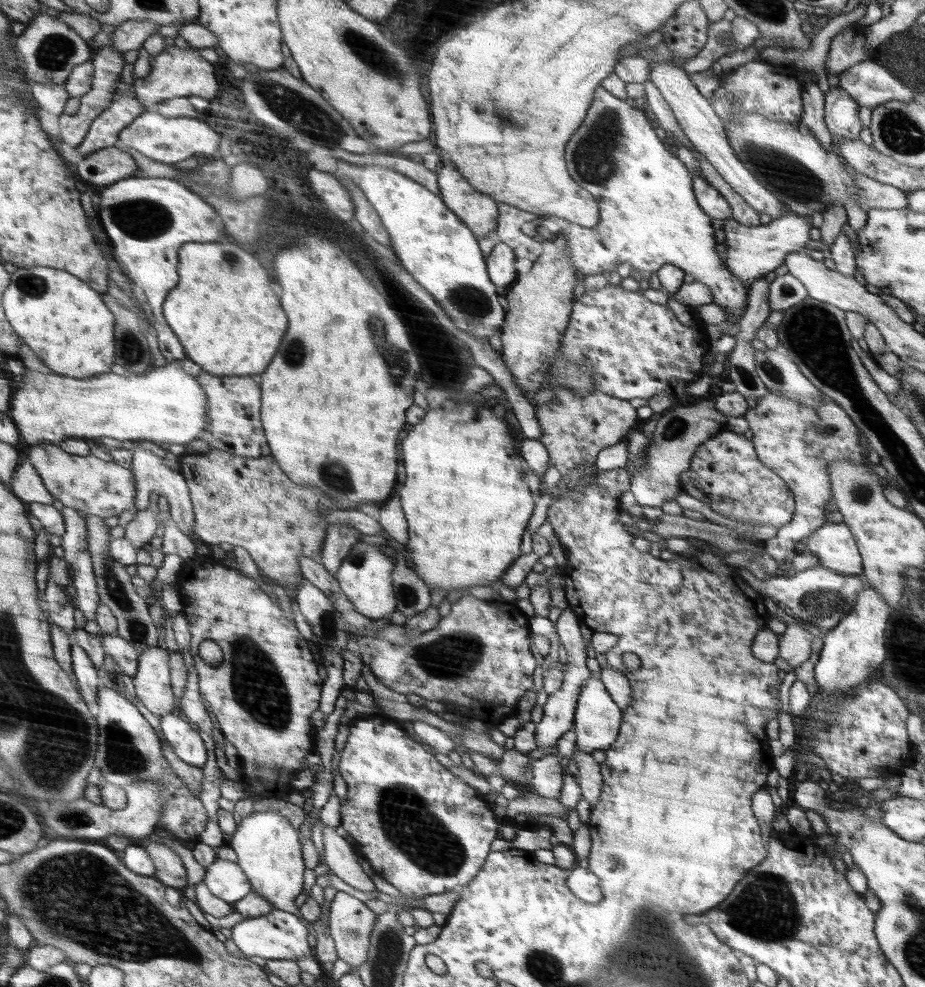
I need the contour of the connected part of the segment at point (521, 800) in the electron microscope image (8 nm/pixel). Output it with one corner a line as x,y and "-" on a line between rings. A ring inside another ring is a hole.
533,792
523,793
518,798
508,800
507,807
507,822
512,822
517,814
527,813
528,816
537,813
544,815
552,815
553,817
560,817
560,815
567,815
568,808
564,808
562,803
559,803
554,798
546,798
538,796

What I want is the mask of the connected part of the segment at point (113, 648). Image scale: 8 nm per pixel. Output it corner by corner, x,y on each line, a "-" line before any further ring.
119,632
104,633
103,643
109,656
114,657
124,669
125,675
135,677
141,666
141,653
132,642

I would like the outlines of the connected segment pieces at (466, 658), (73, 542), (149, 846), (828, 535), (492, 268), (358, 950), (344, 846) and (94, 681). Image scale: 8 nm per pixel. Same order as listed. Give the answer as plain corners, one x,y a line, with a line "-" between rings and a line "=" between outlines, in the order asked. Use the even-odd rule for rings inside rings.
301,556
300,565
304,580
308,580
323,590
333,604
334,610
340,612
342,619
357,630
356,641
359,644
360,656
362,656
361,660
364,665
370,668
381,683
394,692
405,695
418,694
425,700
442,702
446,709
470,714
472,718
484,720
486,726
496,728
500,721
512,715
522,694
532,688
536,658
530,654
531,644
528,644
530,632
528,632
527,617
515,602
505,602
504,600
493,602
466,595
445,610
444,616
432,630
418,636
407,636
402,625
392,623
382,630
373,630
375,618
366,617
354,609
354,605
342,592
339,582
334,576
330,576
320,561
=
65,506
63,513
67,522
67,535
63,537
62,546
66,552
65,558
72,566
79,611
90,621
97,621
102,600
93,554
88,551
89,524
87,518
82,518
78,510
71,506
=
148,837
134,839
133,843
146,849
150,857
154,859
154,863
158,867
158,873
155,875
156,879
160,879
168,887
175,887
176,889
189,886
188,870
186,870
184,860
178,852
174,852
170,846
154,842
152,838
=
826,523
815,533
809,536
808,543
803,547
812,553
818,560
821,567
829,568
843,575
859,575
862,572
862,559
860,548
856,548
856,538
846,526
846,523
=
496,242
487,262
490,278
496,286
507,288
517,278
518,273
514,269
514,262
516,262
514,250
505,242
=
338,892
330,903
329,932
334,939
338,960
357,970
368,960
370,933
376,911
346,892
=
322,822
321,824
324,827
324,830
322,830
322,838
324,842
323,853
325,856
326,865
328,865
328,868
330,869
330,873
336,875
338,878
342,879
344,883
350,885
356,890
362,891
364,893
374,892
375,885
373,884
373,881
364,873
362,866
360,866
360,862
358,862
356,847
346,842
344,837
339,836
336,833
336,828
326,827
326,825
324,825
=
75,643
73,646
73,659
75,664
75,673
77,674
81,693
88,703
99,700
100,678
98,678
99,667
93,661
85,648

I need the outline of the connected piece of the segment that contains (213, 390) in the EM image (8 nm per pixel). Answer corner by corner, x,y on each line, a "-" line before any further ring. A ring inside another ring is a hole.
203,371
198,380
210,396
210,420
199,437
211,448
219,448
242,458
260,458
271,454
261,423
261,386
255,376
217,376

